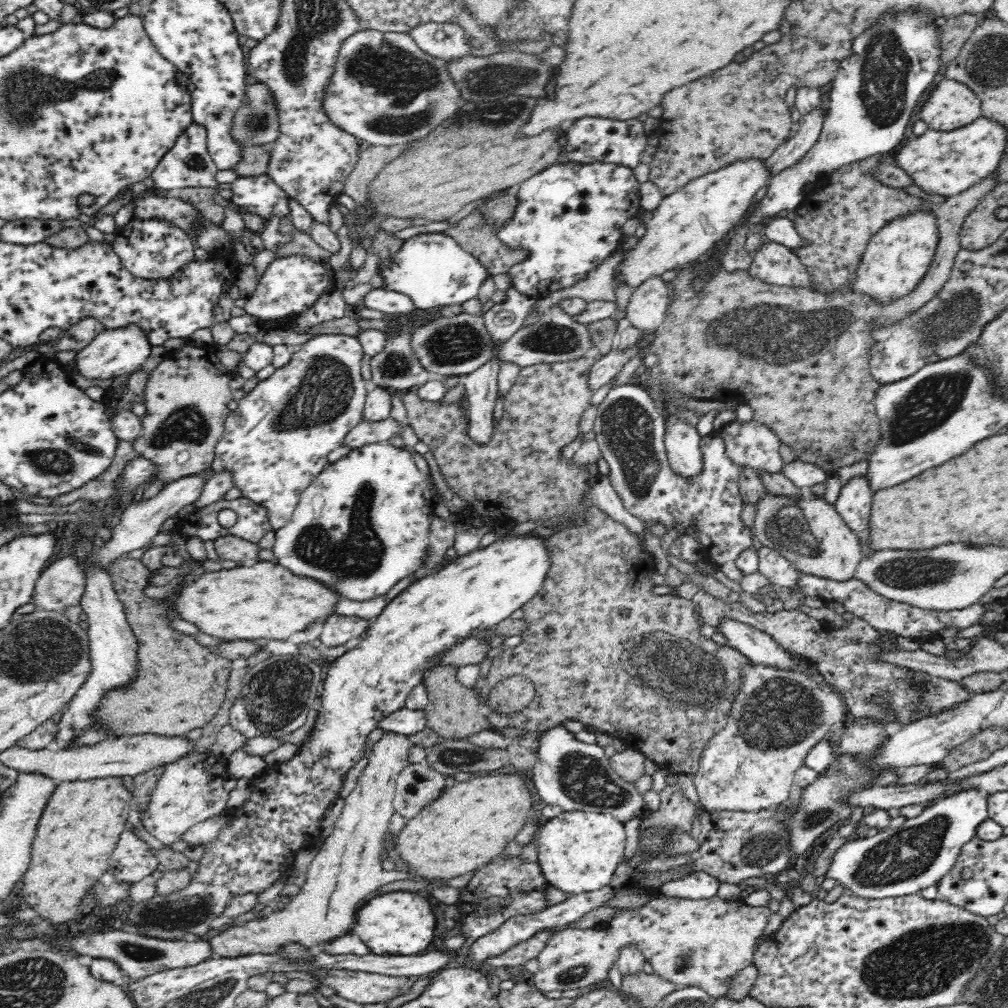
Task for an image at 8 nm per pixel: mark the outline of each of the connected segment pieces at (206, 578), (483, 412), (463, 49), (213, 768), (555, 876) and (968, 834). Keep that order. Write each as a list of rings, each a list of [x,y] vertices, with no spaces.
[[[252,562],[232,570],[206,572],[190,586],[184,586],[180,596],[167,599],[173,612],[194,622],[202,632],[226,640],[286,640],[294,632],[306,630],[312,622],[336,613],[341,597],[318,580],[296,576],[280,563]]]
[[[488,360],[478,370],[463,376],[465,395],[469,402],[468,434],[474,443],[489,442],[493,431],[494,401],[498,396],[498,375],[501,360]]]
[[[427,23],[410,30],[417,46],[429,56],[444,61],[464,58],[473,49],[467,42],[467,35],[458,23]]]
[[[195,753],[167,764],[149,796],[147,807],[141,812],[142,826],[164,845],[171,846],[191,826],[222,814],[229,793],[222,785],[227,776],[227,757],[217,753]]]
[[[563,811],[556,818],[541,821],[534,835],[539,865],[545,879],[551,886],[563,890],[569,896],[597,891],[610,884],[615,870],[624,859],[626,837],[624,823],[615,816],[582,811]]]
[[[975,788],[974,790],[962,790],[962,792],[956,792],[956,794],[952,794],[952,796],[950,797],[946,797],[940,799],[939,801],[936,801],[935,803],[932,803],[931,806],[926,807],[918,816],[915,816],[911,819],[906,819],[902,826],[898,826],[898,828],[889,828],[885,831],[875,833],[874,836],[866,836],[861,839],[852,839],[851,841],[844,843],[834,853],[832,862],[830,863],[829,869],[827,870],[827,876],[829,876],[829,878],[836,879],[837,883],[842,884],[847,889],[847,892],[865,899],[880,899],[894,896],[908,896],[917,893],[919,894],[921,890],[924,890],[924,888],[937,885],[939,880],[942,879],[944,875],[948,874],[950,870],[952,870],[952,866],[956,864],[956,860],[958,858],[958,854],[960,854],[961,848],[964,846],[964,844],[975,837],[976,828],[980,826],[980,823],[983,823],[986,819],[989,818],[989,814],[987,811],[988,796],[990,796],[990,794],[984,794],[979,790],[975,790]]]

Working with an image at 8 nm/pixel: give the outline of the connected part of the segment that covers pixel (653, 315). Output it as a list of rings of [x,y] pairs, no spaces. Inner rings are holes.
[[[661,276],[648,277],[634,289],[626,307],[624,323],[645,332],[645,337],[654,335],[668,312],[668,290],[670,286],[662,281]]]

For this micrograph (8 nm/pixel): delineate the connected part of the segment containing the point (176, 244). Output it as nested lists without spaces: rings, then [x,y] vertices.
[[[132,218],[126,226],[116,228],[114,233],[115,238],[111,244],[114,252],[118,254],[122,265],[138,278],[166,280],[197,260],[195,245],[189,235],[167,220]]]

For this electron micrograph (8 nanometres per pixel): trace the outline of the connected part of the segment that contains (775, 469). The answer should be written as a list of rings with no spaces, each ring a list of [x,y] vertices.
[[[736,419],[729,424],[728,426],[724,427],[721,431],[719,432],[714,432],[714,433],[719,433],[719,435],[722,437],[722,440],[724,441],[725,444],[725,455],[732,461],[732,464],[738,466],[740,468],[740,478],[738,478],[738,487],[740,487],[740,497],[742,497],[742,503],[743,505],[752,505],[756,508],[756,506],[768,495],[770,494],[769,491],[766,489],[766,486],[763,484],[763,475],[780,475],[782,473],[782,470],[784,469],[784,462],[782,461],[782,458],[780,457],[780,454],[778,453],[778,447],[781,444],[781,440],[778,438],[778,435],[776,433],[772,432],[770,428],[766,427],[766,425],[762,423],[758,423],[758,421],[752,419],[749,422],[744,422],[740,423]]]

